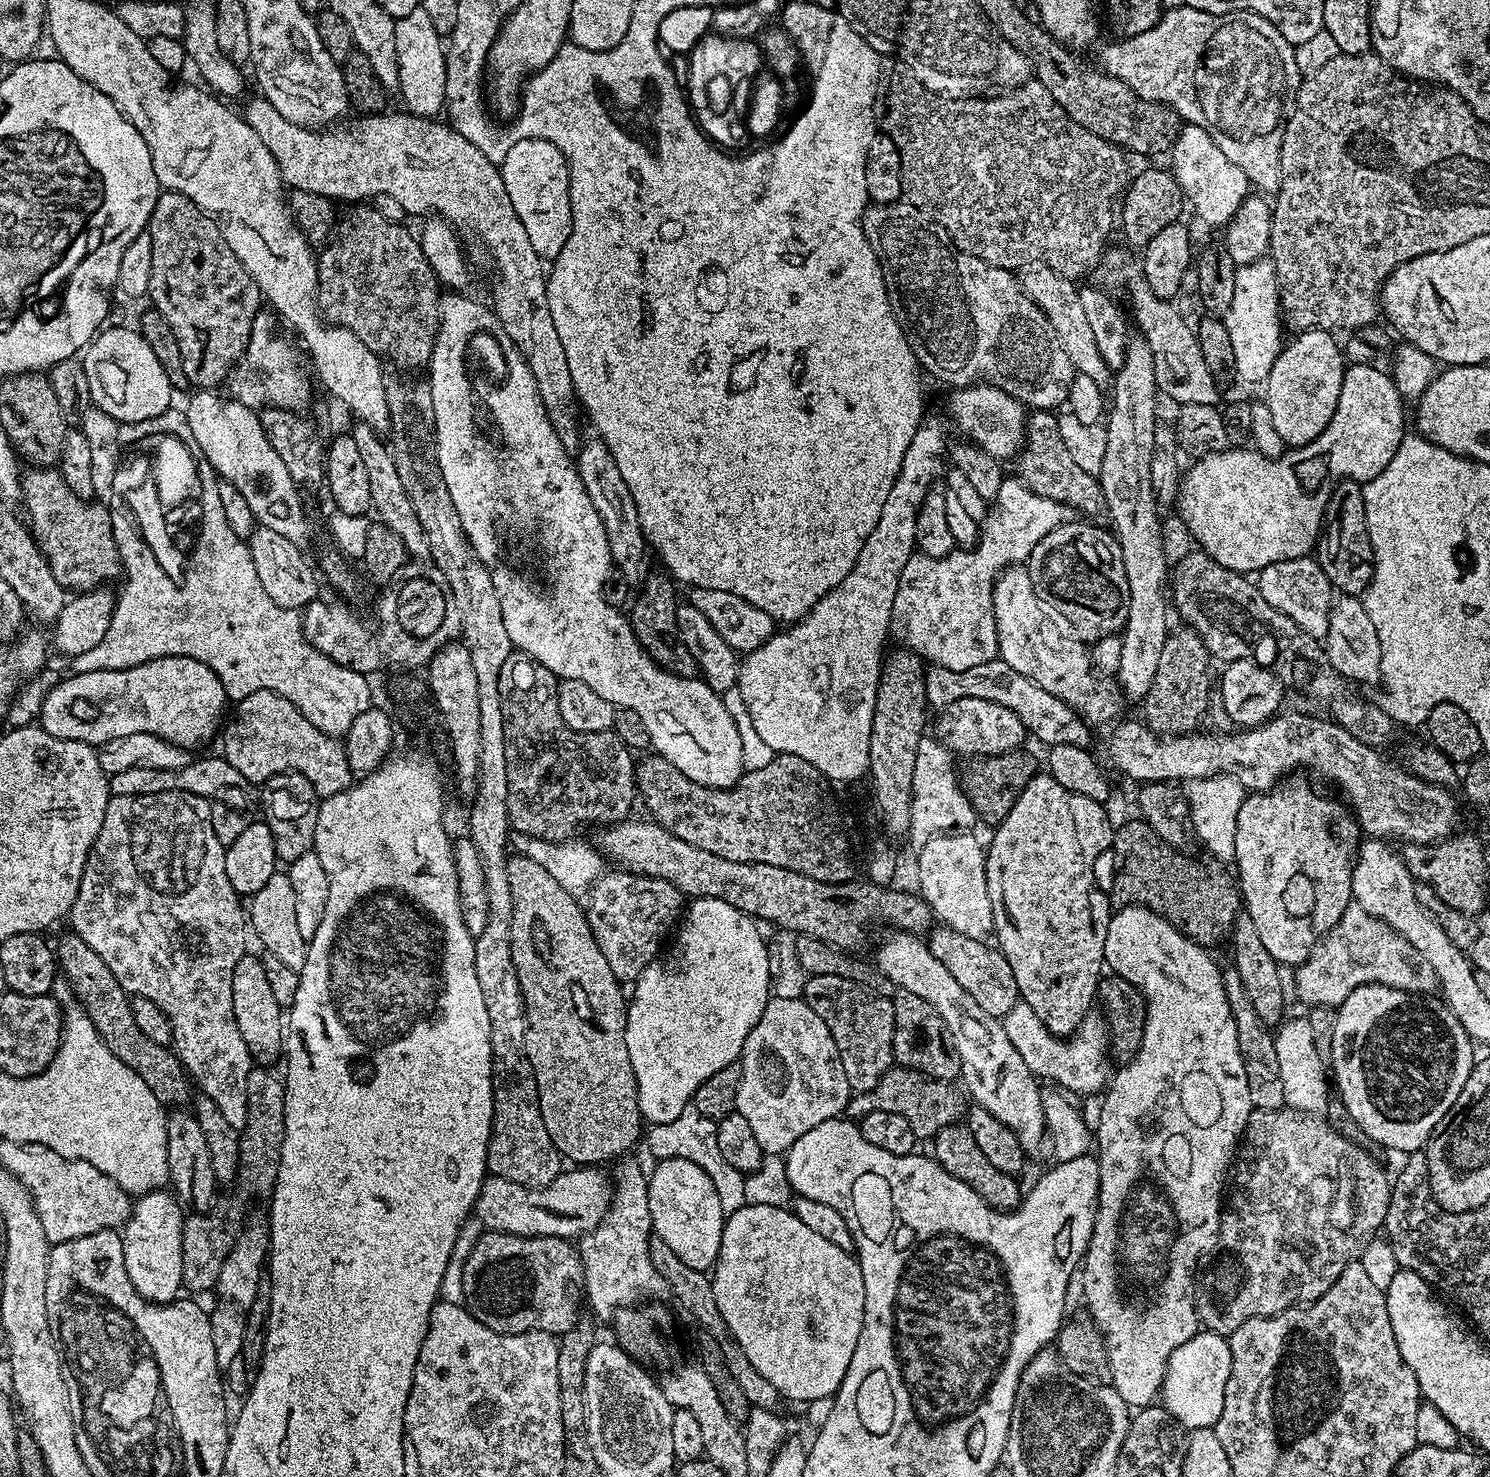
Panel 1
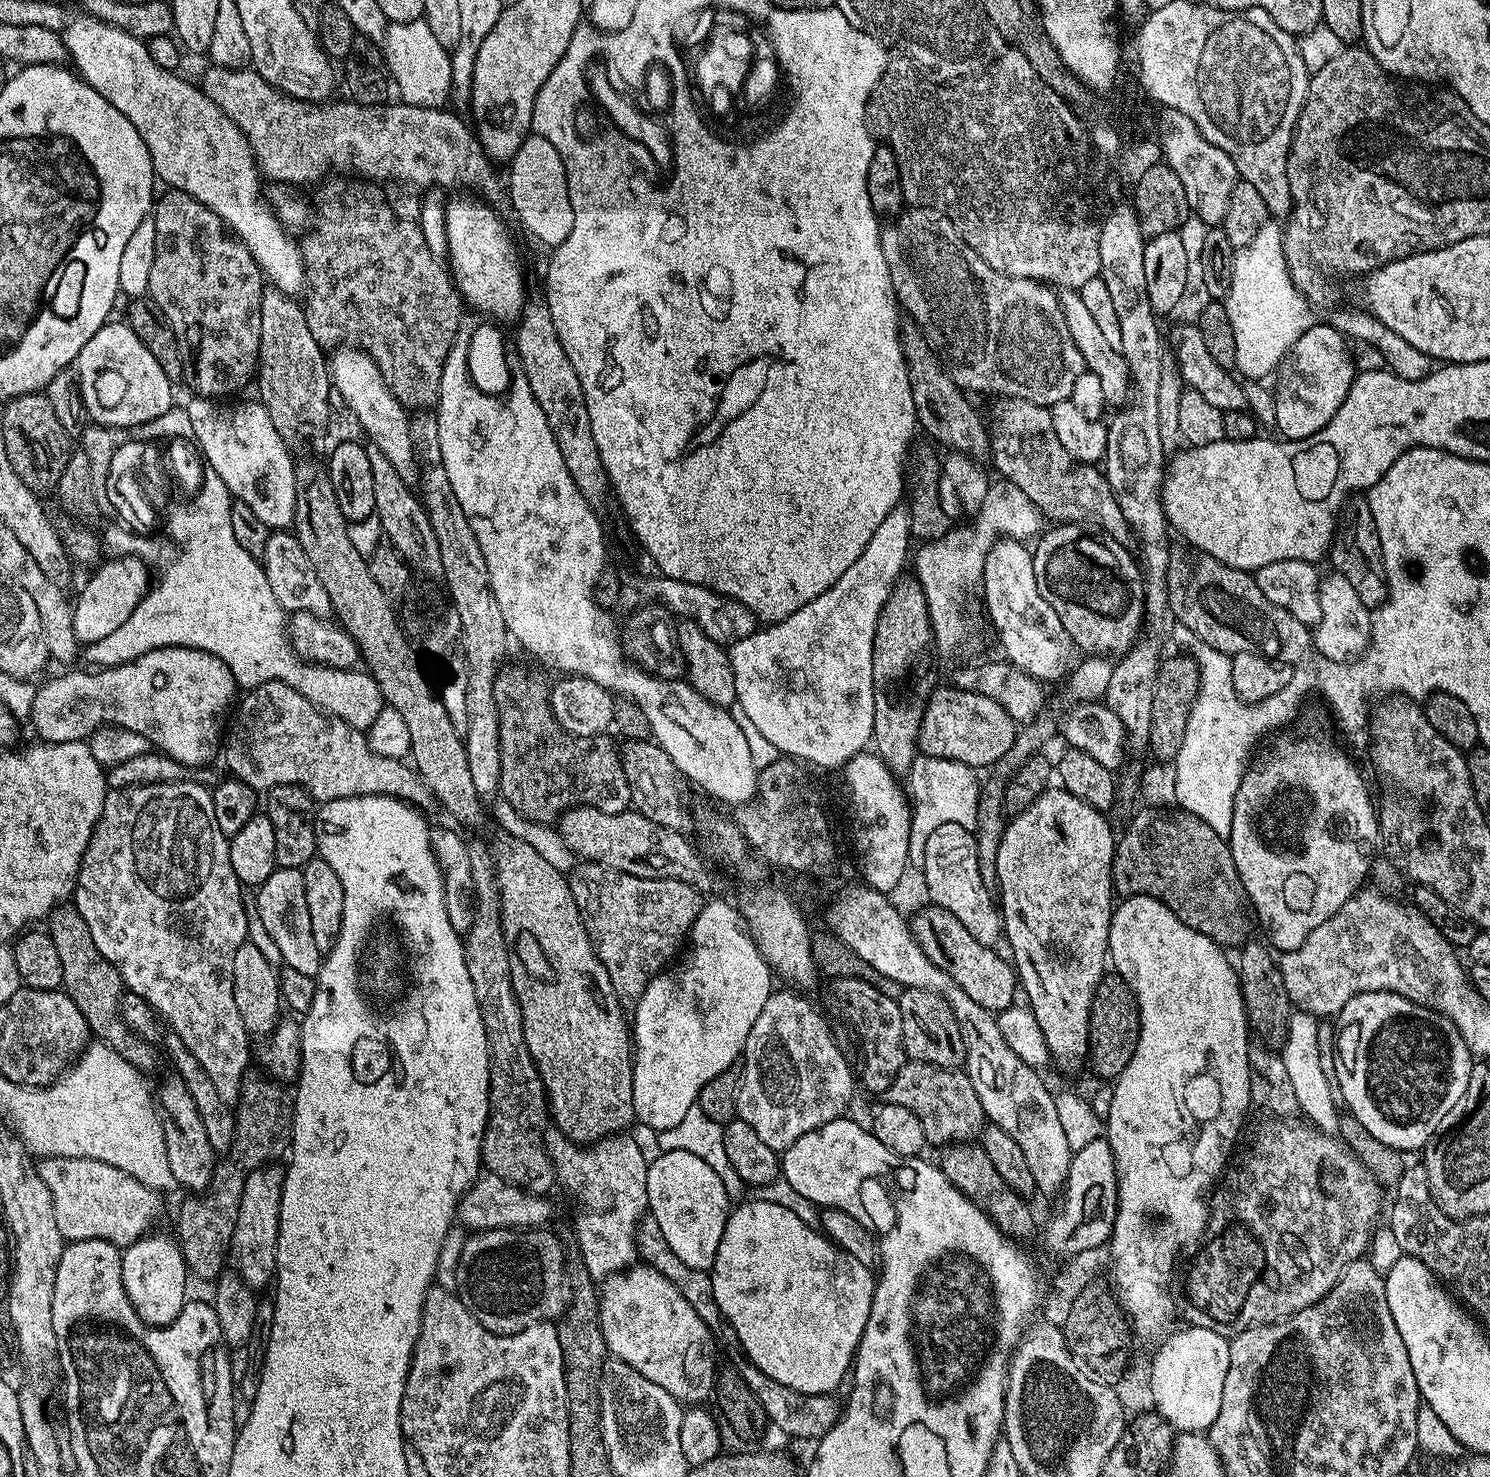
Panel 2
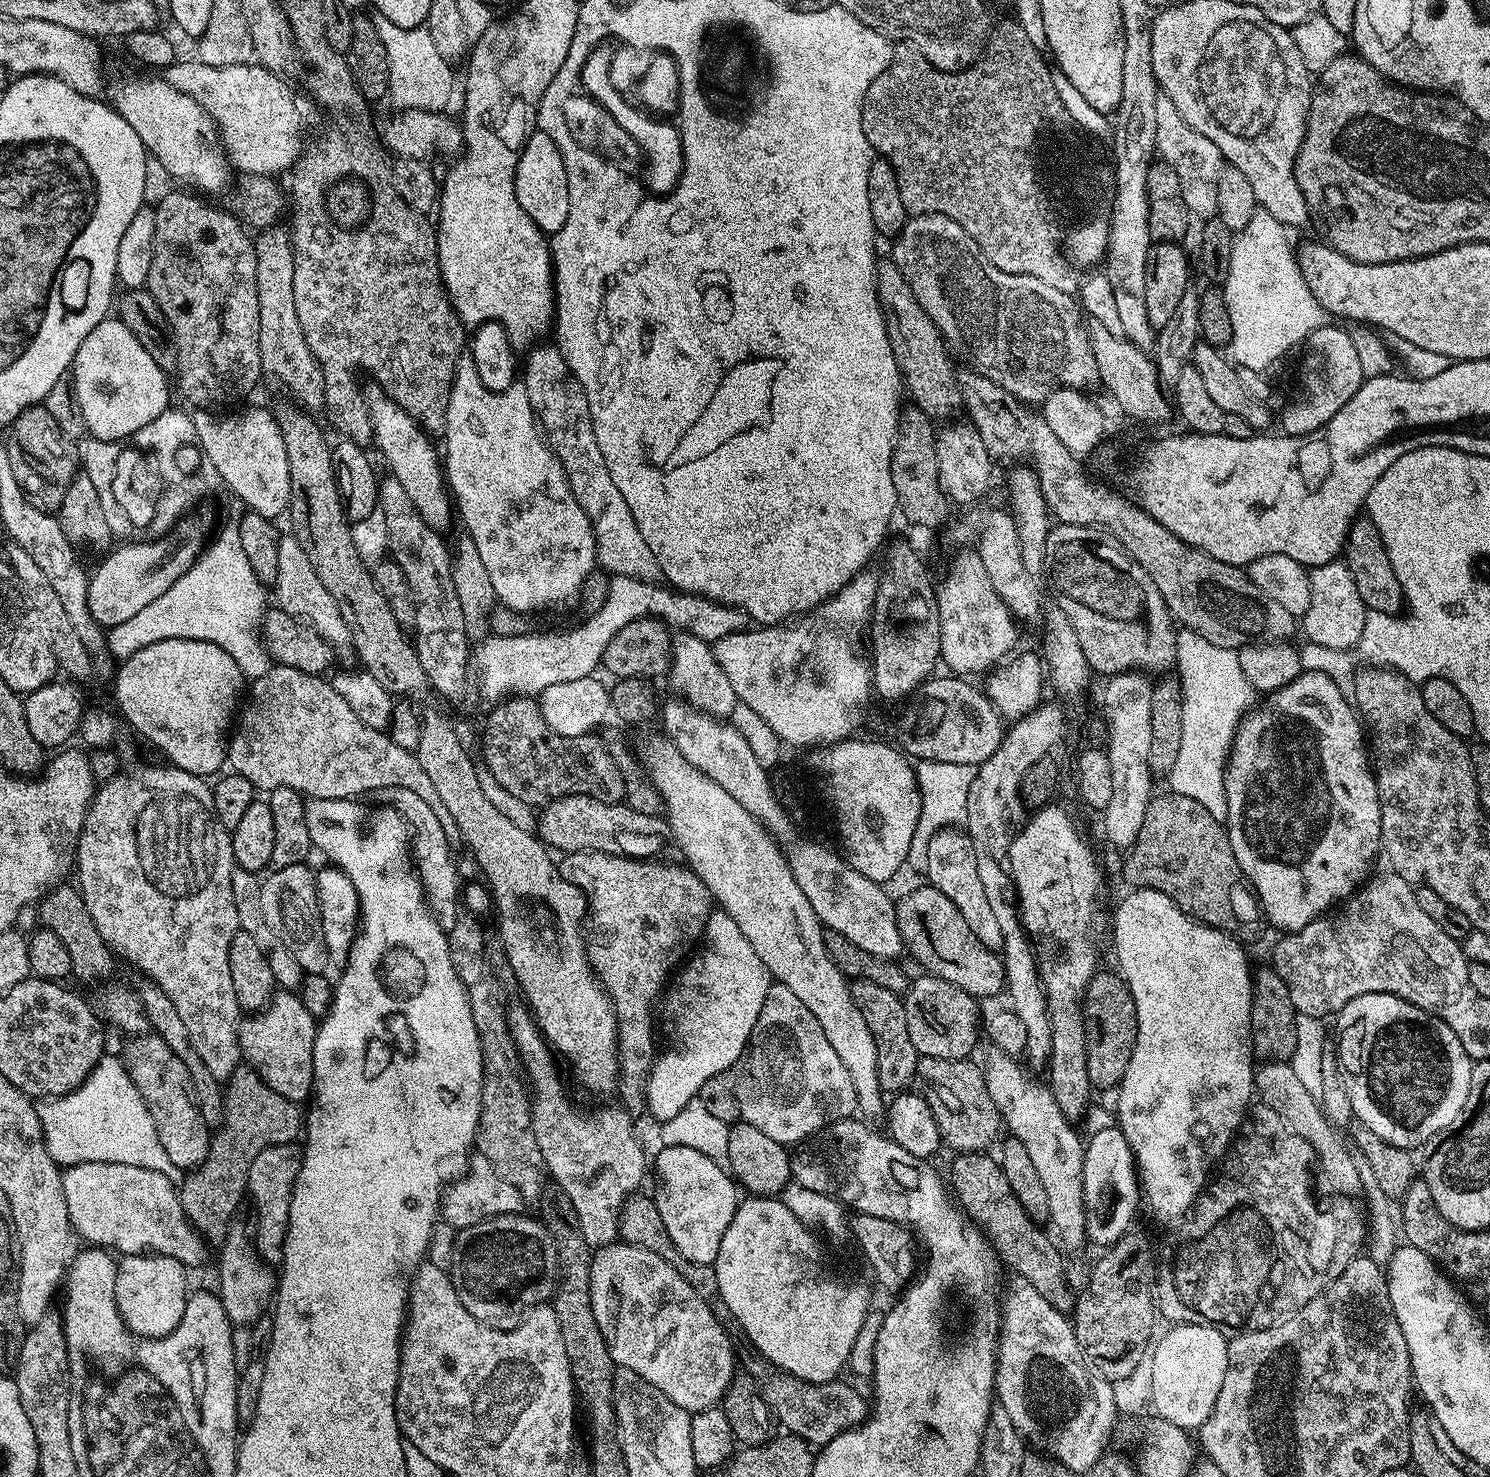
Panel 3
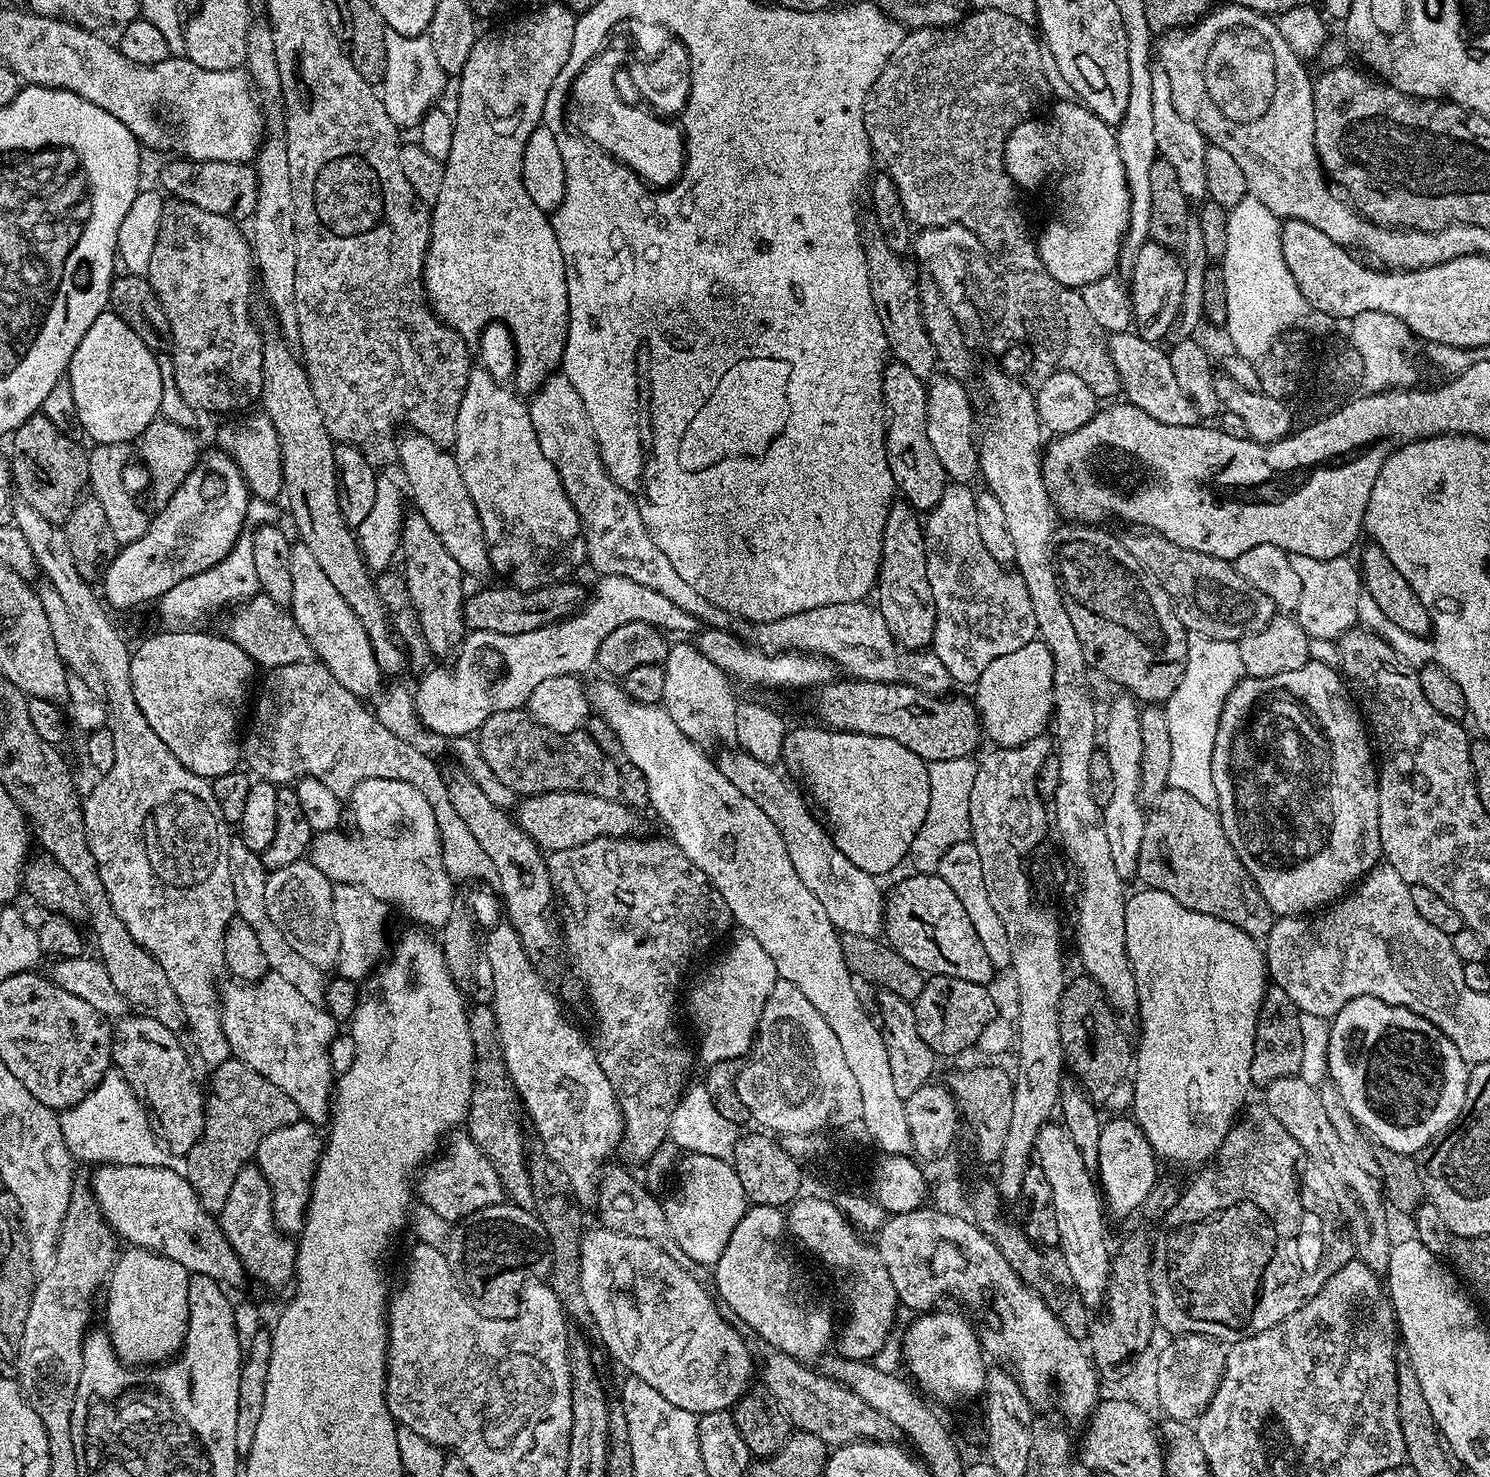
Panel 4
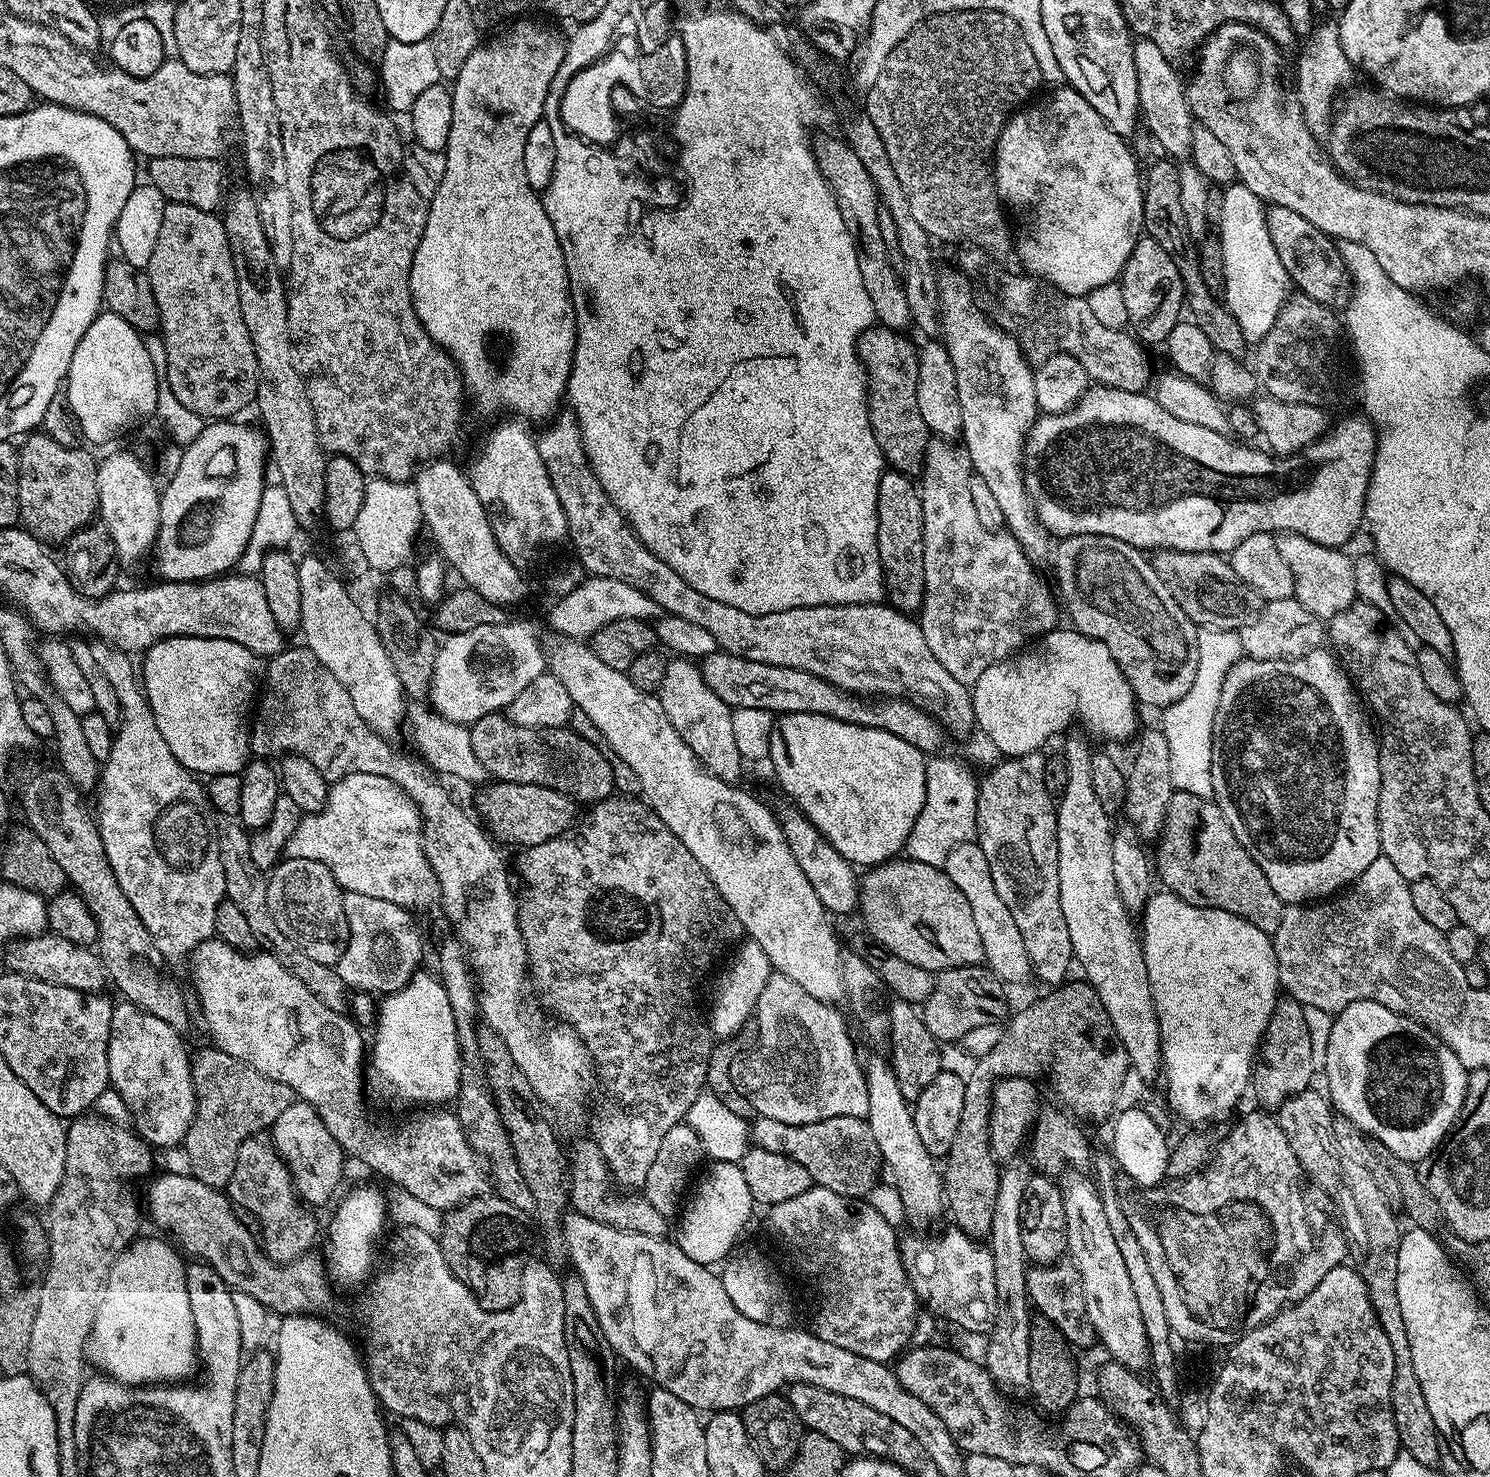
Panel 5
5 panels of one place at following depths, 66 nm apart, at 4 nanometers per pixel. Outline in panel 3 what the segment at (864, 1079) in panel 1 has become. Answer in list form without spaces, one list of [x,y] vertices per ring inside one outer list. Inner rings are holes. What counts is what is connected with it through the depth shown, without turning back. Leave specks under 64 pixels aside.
[[[854,980],[850,984],[856,1008],[862,1010],[862,1018],[866,1018],[866,1026],[870,1026],[870,1034],[874,1036],[874,1046],[878,1050],[878,1082],[884,1094],[899,1094],[909,1087],[908,1083],[916,1080],[916,1067],[920,1056],[914,1050],[914,1042],[910,1042],[910,1030],[906,1030],[906,1010],[899,992],[885,990],[878,982]]]

